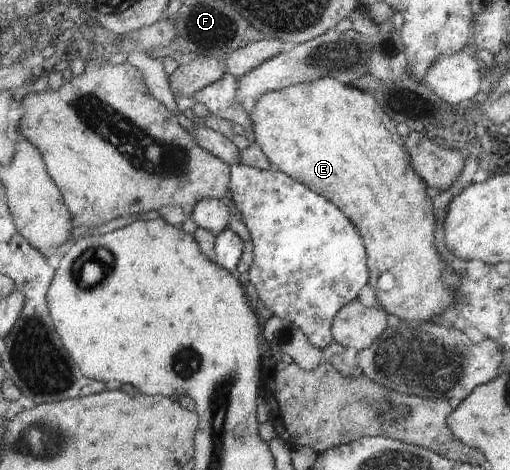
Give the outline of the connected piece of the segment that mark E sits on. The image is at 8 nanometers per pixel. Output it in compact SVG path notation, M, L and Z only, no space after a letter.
M326 76L266 92L258 102L250 105L249 111L254 122L256 142L268 155L274 168L336 204L336 208L340 208L358 228L360 236L364 228L369 268L367 286L376 292L378 302L388 314L394 314L406 323L430 323L434 316L452 307L454 291L446 286L444 280L446 261L432 242L436 228L432 198L426 194L426 183L413 169L410 155L406 152L405 138L400 136L396 124L382 112L370 92L342 84L336 77Z

